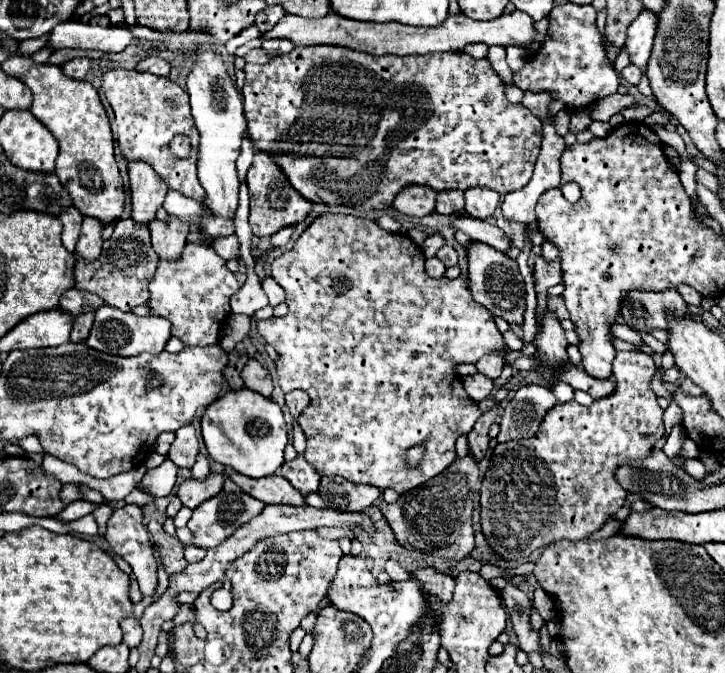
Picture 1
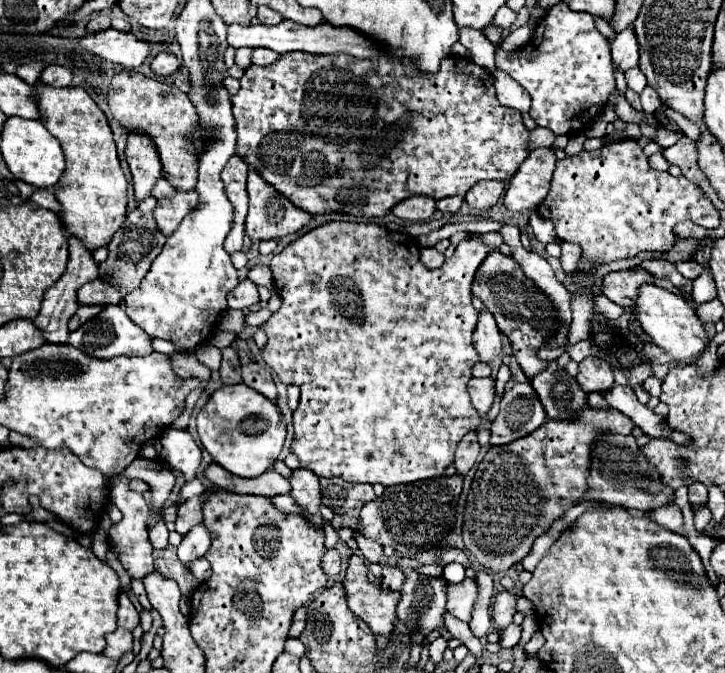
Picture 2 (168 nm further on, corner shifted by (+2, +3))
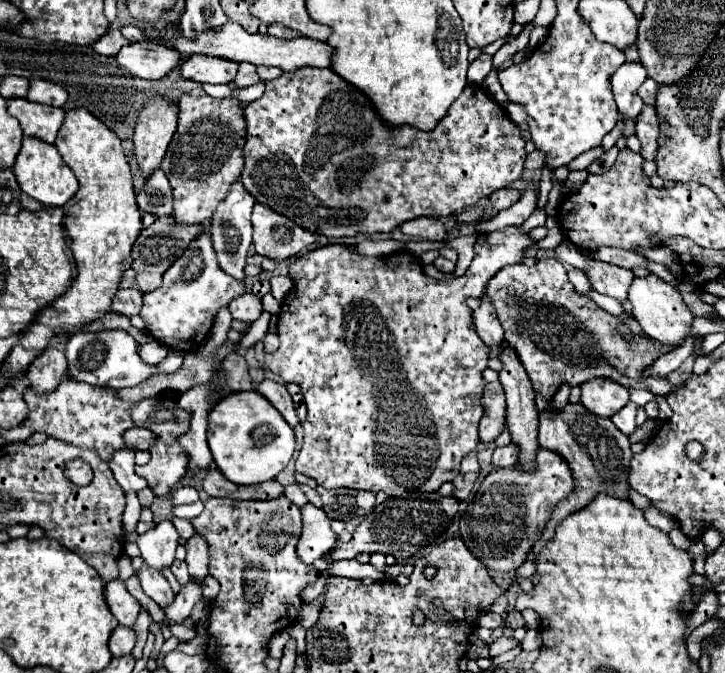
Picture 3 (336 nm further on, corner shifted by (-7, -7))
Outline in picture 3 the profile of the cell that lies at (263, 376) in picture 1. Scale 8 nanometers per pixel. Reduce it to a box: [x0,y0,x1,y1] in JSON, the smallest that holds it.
[257,380,299,426]

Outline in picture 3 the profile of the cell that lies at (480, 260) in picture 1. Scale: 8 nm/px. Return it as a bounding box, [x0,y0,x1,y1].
[485,258,673,410]

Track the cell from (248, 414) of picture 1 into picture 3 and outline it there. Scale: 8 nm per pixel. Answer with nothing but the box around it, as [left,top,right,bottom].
[207,390,295,486]

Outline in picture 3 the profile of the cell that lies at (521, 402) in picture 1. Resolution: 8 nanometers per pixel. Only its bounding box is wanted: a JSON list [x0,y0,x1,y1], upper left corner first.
[493,442,519,468]

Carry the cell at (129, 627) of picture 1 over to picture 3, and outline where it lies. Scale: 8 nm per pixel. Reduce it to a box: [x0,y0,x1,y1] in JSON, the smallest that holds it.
[105,578,141,628]

